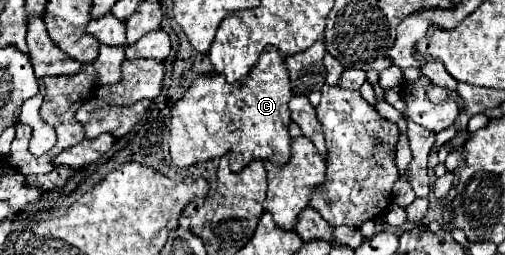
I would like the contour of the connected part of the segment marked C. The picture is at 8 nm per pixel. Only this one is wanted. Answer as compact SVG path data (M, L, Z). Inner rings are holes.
M265 48L251 68L245 82L229 84L223 74L197 76L181 100L171 104L169 118L169 152L173 164L187 168L201 160L232 152L233 172L247 166L251 160L269 160L277 166L291 158L289 136L289 74L281 52Z

